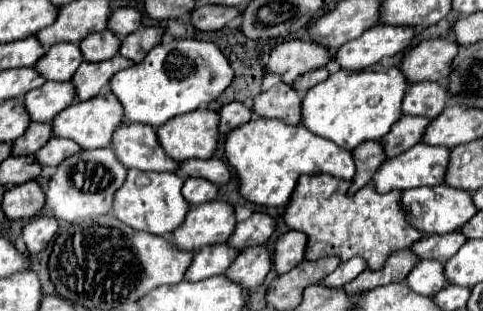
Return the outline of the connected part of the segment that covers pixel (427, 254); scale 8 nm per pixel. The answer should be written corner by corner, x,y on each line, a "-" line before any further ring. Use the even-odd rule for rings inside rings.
453,232
449,236
425,236
419,242
415,242
411,250
417,256
417,260
445,262
449,260
449,256
457,252
457,248
461,248
461,244
465,244
465,236
461,236
461,232

